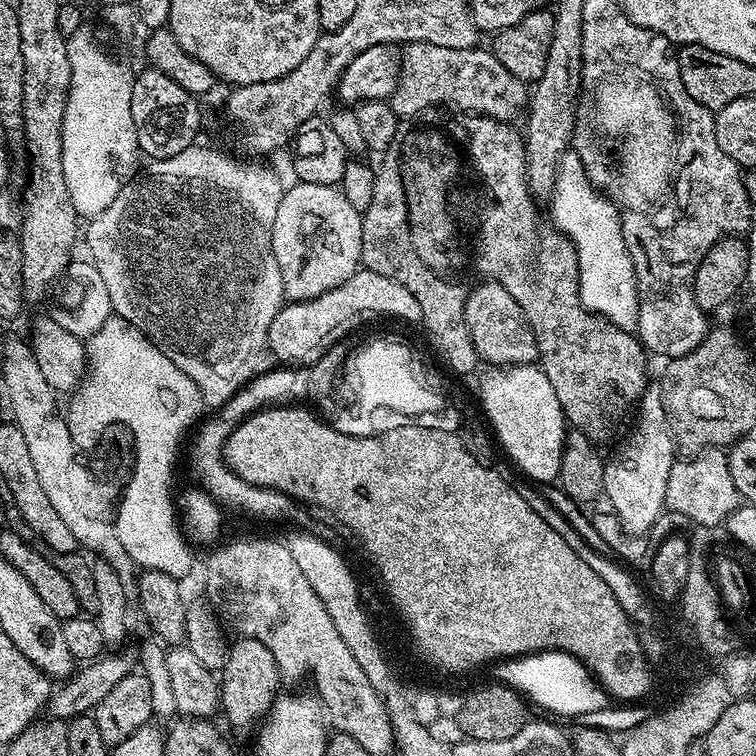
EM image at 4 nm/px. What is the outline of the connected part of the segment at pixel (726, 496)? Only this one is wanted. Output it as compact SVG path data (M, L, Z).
M705 448L704 451L697 452L691 458L677 459L676 463L672 465L670 479L666 482L666 498L664 499L664 507L667 511L682 514L685 521L692 523L693 520L694 523L700 524L696 526L712 530L717 527L715 524L723 525L730 513L741 507L741 504L740 491L733 486L728 473L728 453L724 448Z

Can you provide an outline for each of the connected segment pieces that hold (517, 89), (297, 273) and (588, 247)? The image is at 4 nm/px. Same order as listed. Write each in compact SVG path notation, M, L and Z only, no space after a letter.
M414 42L403 45L400 52L400 77L390 103L398 118L418 116L427 108L443 106L460 114L512 122L519 112L521 115L525 111L529 99L529 85L514 78L487 47L451 48Z
M293 183L293 188L289 187L284 193L282 202L278 202L278 214L274 214L274 230L272 231L272 249L274 258L278 258L278 270L282 270L282 282L284 283L284 295L289 301L309 300L315 296L321 296L326 290L334 290L334 286L342 286L346 278L350 278L360 267L360 251L362 250L362 222L363 215L346 202L343 192L339 187L330 184L302 184Z
M569 150L562 154L556 171L554 190L550 197L552 203L552 220L557 232L567 236L568 241L574 246L578 258L578 278L580 279L580 300L589 312L598 316L604 316L614 326L630 333L636 332L638 322L638 302L640 299L636 294L636 275L632 259L628 253L628 247L622 234L620 225L620 211L605 193L593 184L588 176L585 161L580 161L580 156L575 150Z

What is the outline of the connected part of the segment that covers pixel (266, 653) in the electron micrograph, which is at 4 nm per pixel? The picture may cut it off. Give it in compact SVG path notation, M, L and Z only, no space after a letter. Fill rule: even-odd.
M245 636L233 639L228 646L228 657L218 676L220 686L220 706L225 716L236 728L248 728L252 723L263 721L278 699L282 677L274 654L254 638Z

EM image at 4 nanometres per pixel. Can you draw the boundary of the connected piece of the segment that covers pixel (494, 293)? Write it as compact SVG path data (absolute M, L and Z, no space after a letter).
M484 280L478 284L469 291L464 311L477 357L488 366L533 363L538 356L536 339L522 306L498 282Z

